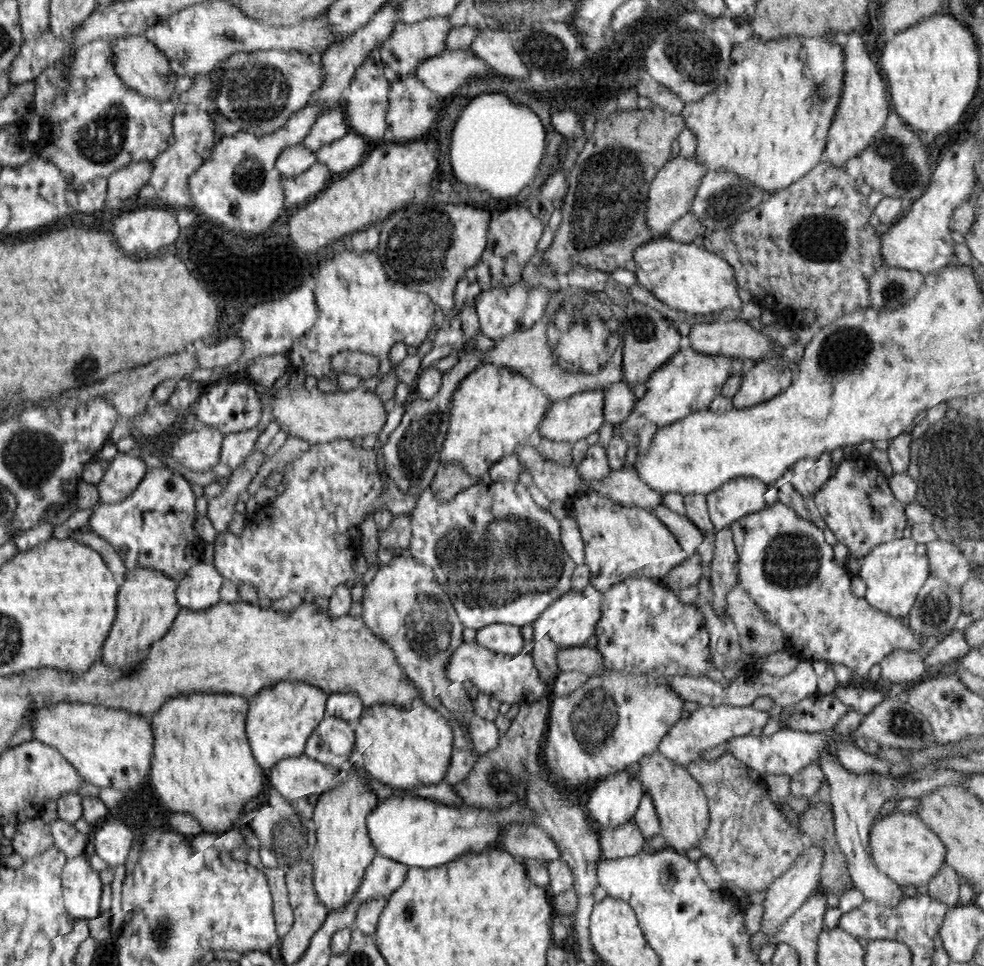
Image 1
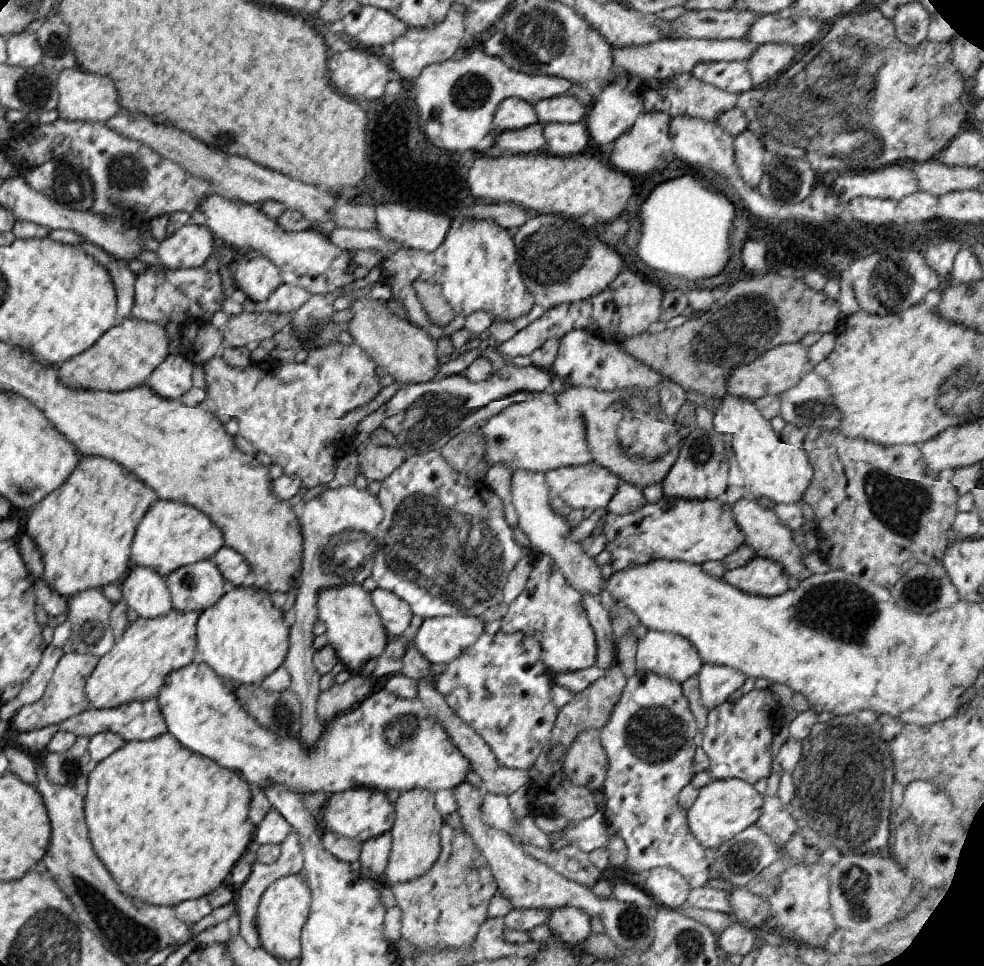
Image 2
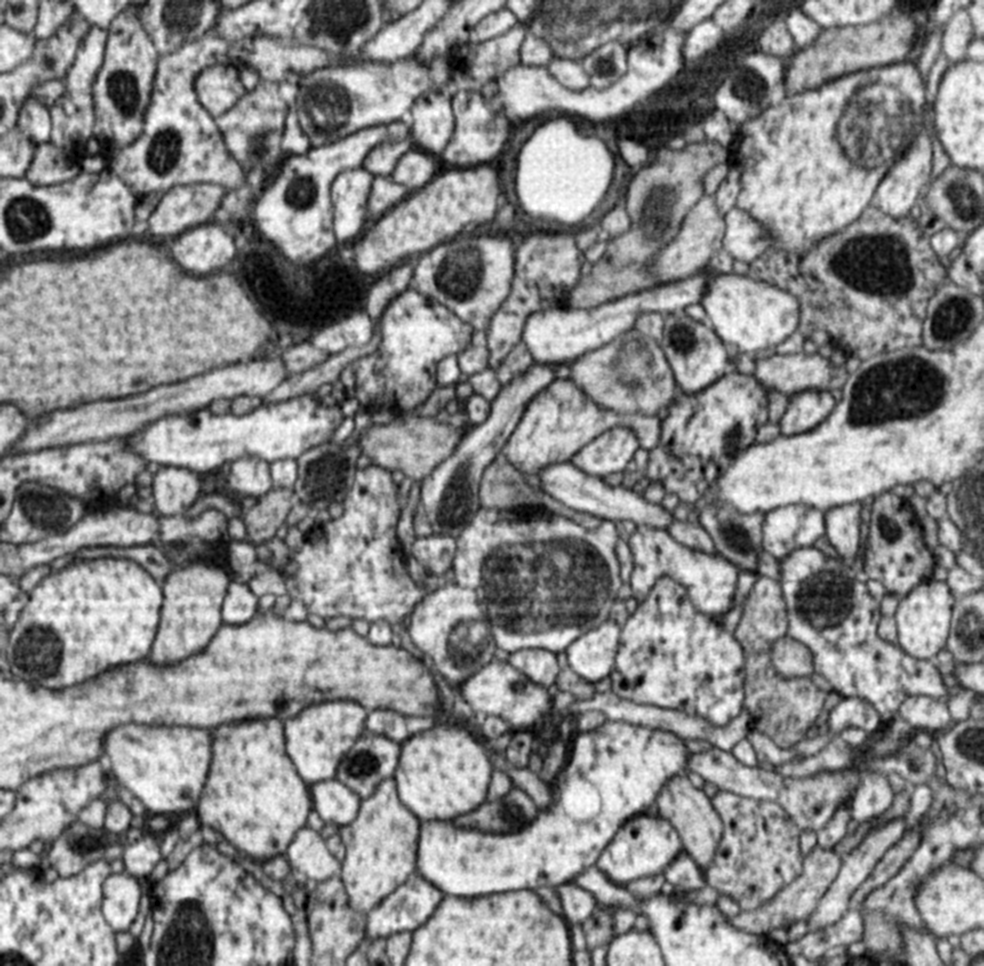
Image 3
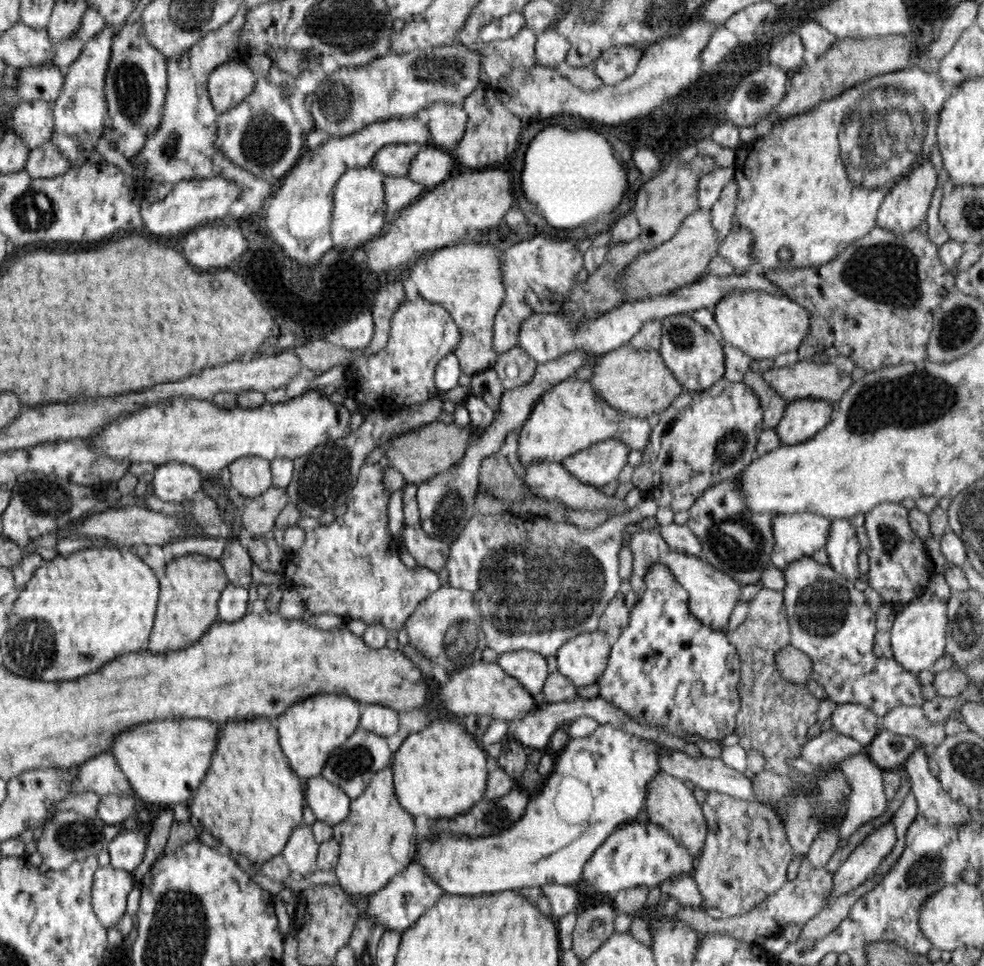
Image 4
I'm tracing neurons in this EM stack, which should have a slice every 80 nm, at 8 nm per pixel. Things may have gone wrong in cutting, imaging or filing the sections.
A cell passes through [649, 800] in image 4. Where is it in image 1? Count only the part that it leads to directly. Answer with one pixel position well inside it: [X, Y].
[684, 814]

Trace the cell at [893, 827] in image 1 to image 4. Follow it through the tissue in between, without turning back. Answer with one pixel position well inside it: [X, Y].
[954, 917]

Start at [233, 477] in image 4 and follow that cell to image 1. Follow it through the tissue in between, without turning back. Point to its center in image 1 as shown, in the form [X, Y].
[201, 448]

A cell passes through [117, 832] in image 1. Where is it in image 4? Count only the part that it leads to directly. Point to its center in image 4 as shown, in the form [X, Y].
[126, 852]

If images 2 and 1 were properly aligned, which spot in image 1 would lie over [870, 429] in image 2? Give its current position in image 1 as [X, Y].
[770, 187]

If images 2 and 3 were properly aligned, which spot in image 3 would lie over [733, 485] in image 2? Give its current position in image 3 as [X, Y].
[733, 352]

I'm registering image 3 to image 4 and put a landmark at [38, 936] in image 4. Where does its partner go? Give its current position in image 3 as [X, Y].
[48, 945]

